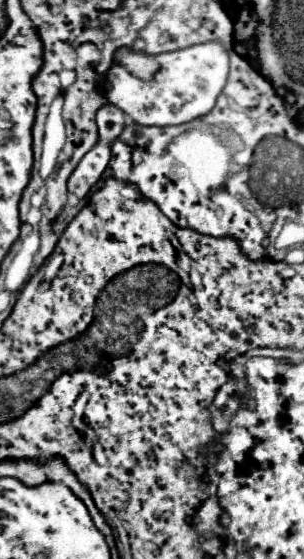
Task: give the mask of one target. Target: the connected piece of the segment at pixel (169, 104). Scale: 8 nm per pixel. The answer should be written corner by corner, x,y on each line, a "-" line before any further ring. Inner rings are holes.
213,41
151,57
159,61
161,69
149,81
137,79
135,73
129,73
123,65
117,65
114,59
103,87
107,101
123,109
135,123
157,127
193,121
215,107
215,99
223,91
229,73
229,53
221,43

